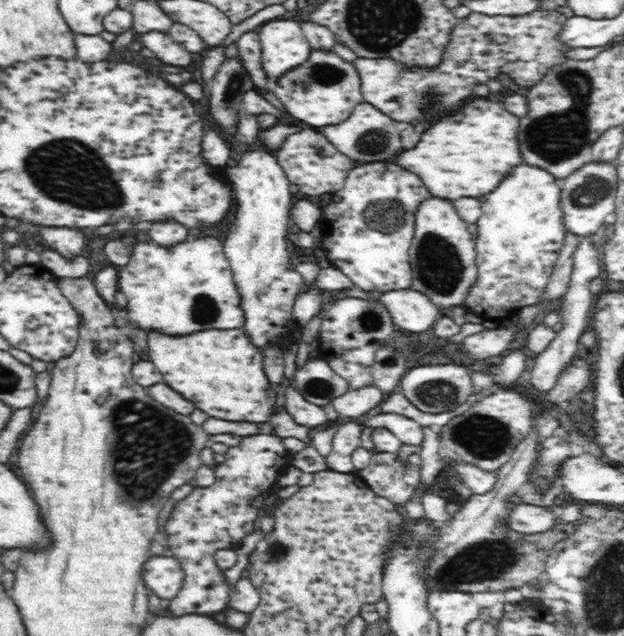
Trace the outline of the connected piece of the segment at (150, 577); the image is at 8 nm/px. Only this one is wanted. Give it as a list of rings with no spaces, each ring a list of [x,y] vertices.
[[[150,555],[142,569],[142,578],[147,589],[165,600],[171,600],[180,593],[184,577],[184,568],[180,561],[167,555]]]

